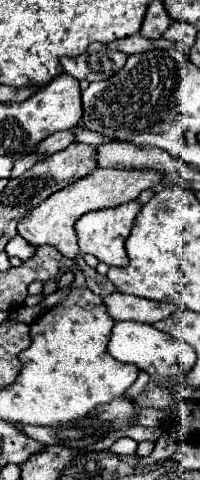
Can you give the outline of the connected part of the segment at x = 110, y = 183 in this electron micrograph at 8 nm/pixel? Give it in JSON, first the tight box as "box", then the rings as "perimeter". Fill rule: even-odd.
{"box":[18,169,162,259],"perimeter":[[[94,169],[92,175],[68,185],[62,191],[56,191],[50,195],[46,201],[42,201],[38,207],[30,211],[20,223],[18,223],[18,233],[34,247],[40,245],[50,245],[68,259],[78,257],[78,243],[76,243],[76,231],[74,223],[78,217],[82,217],[88,211],[98,211],[98,209],[108,209],[108,207],[118,207],[122,203],[134,201],[140,191],[156,187],[158,179],[162,175],[156,171],[118,171],[118,169]]]}

